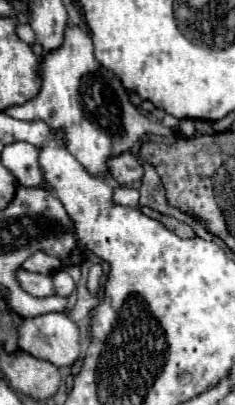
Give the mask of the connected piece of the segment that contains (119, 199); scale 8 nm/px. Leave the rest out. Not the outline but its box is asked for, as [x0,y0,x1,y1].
[112,187,138,207]

